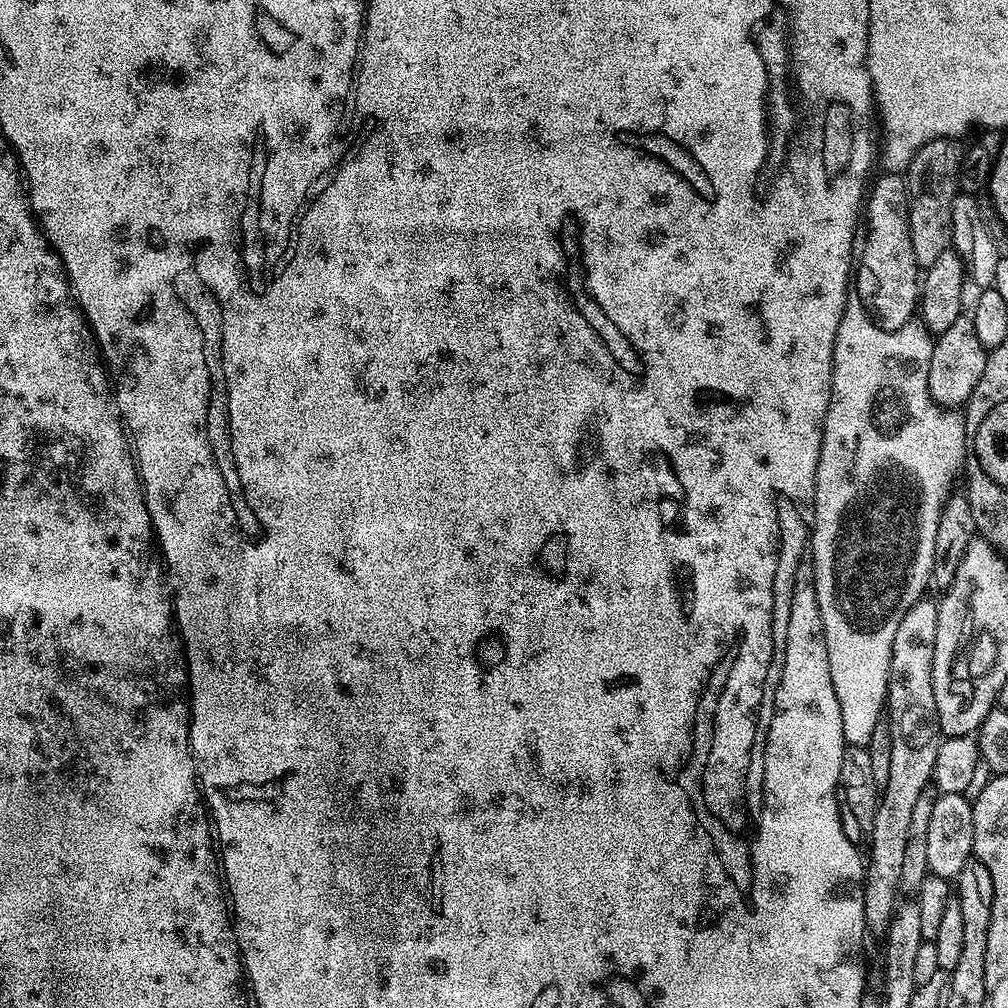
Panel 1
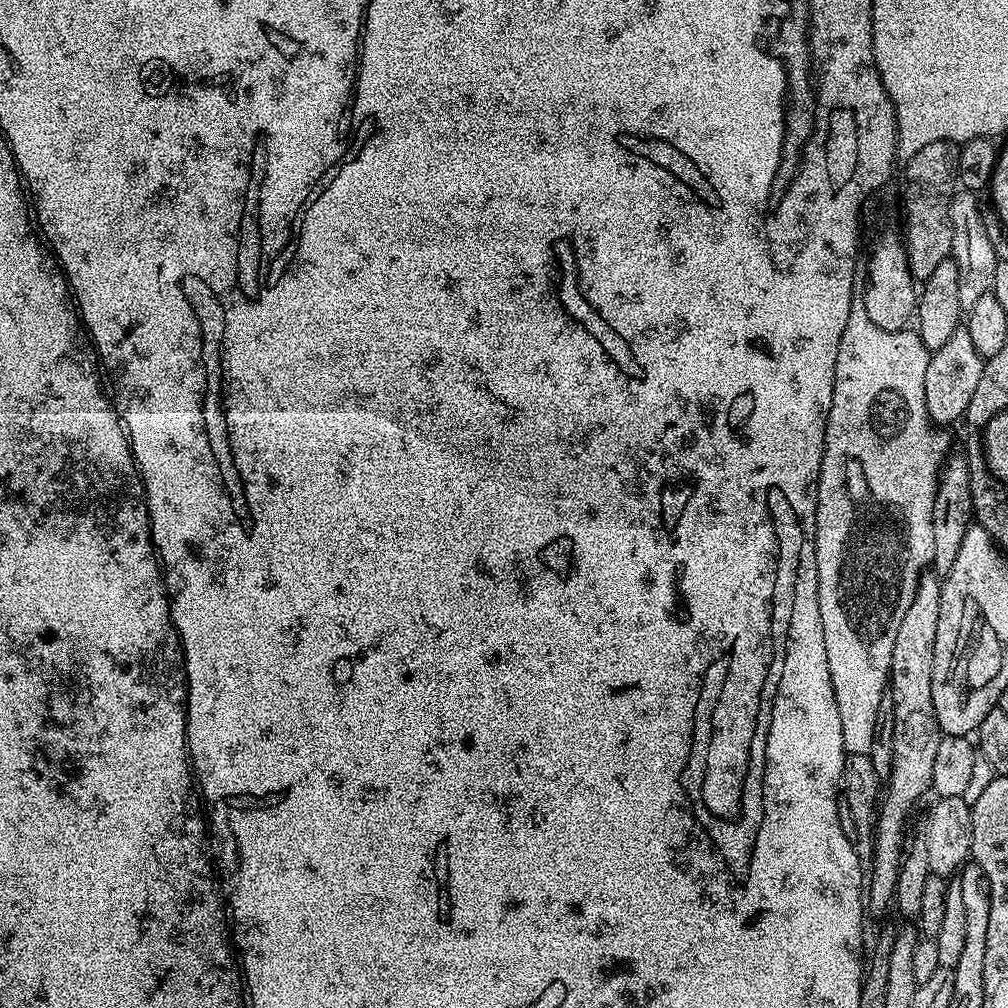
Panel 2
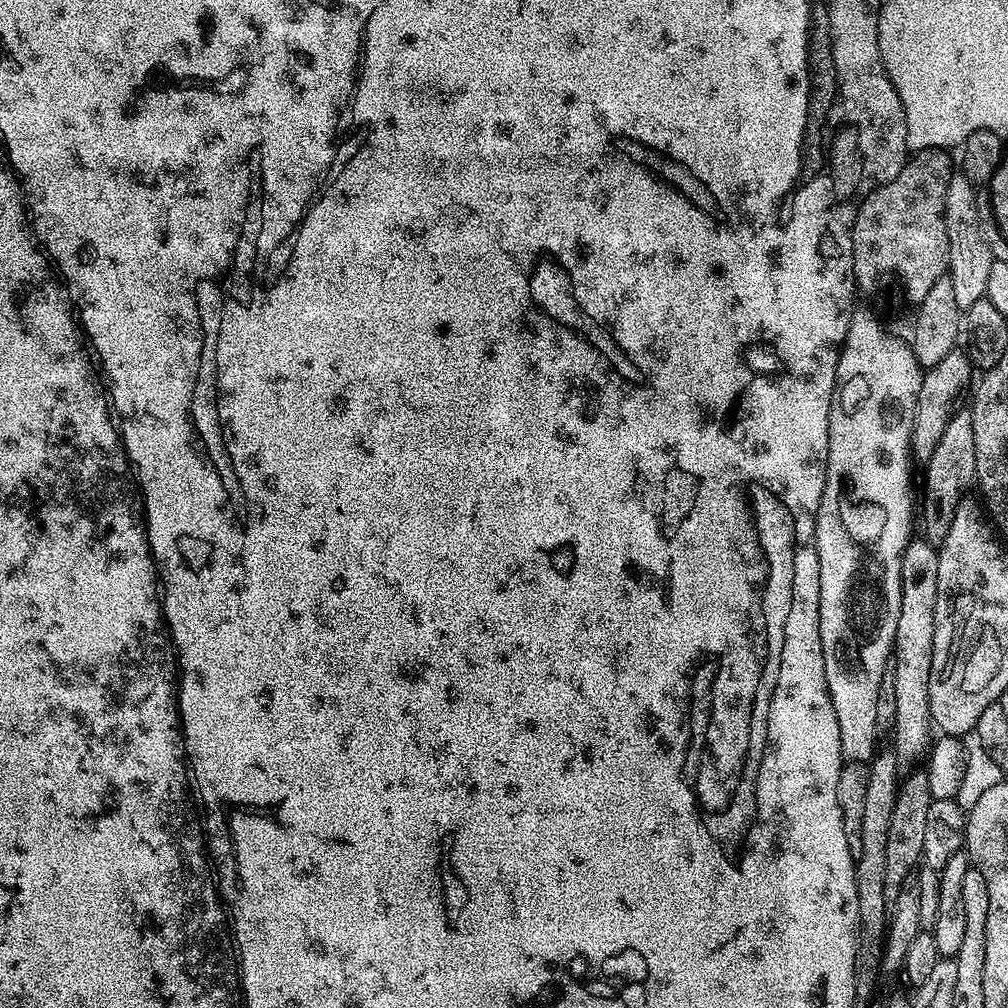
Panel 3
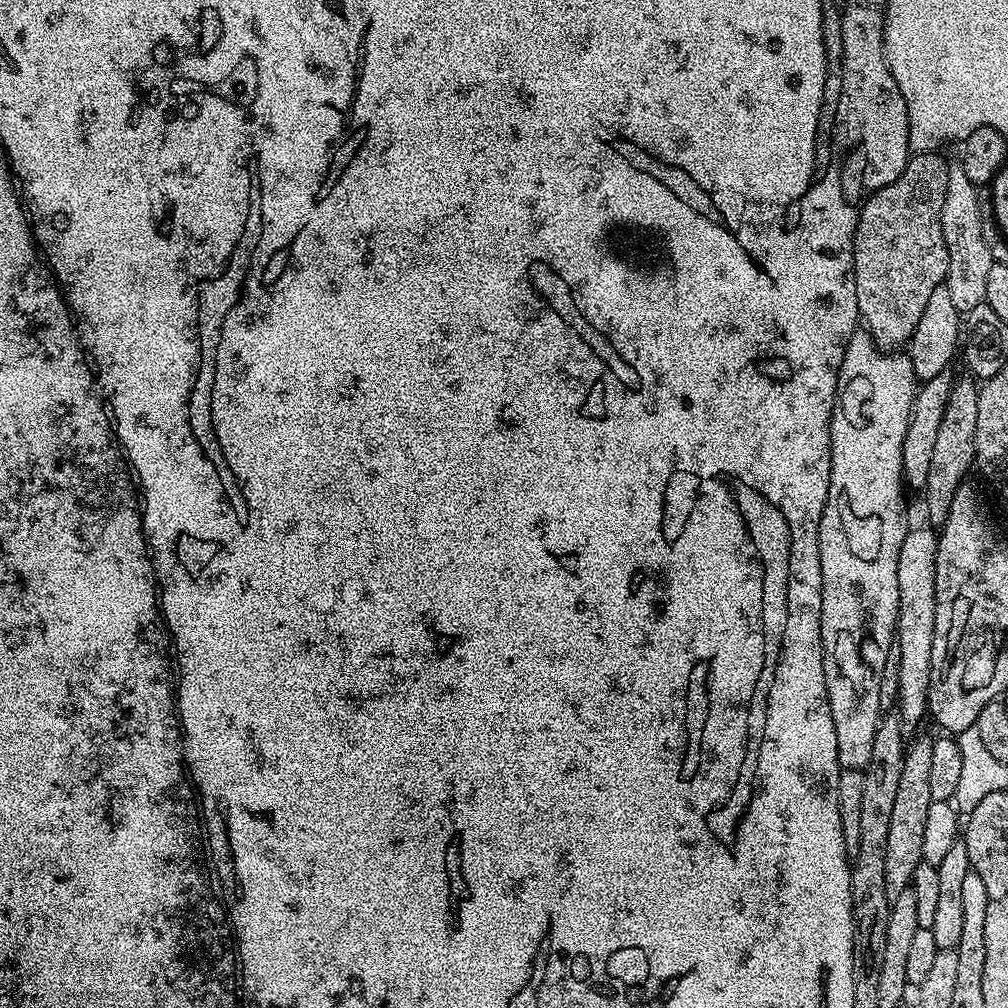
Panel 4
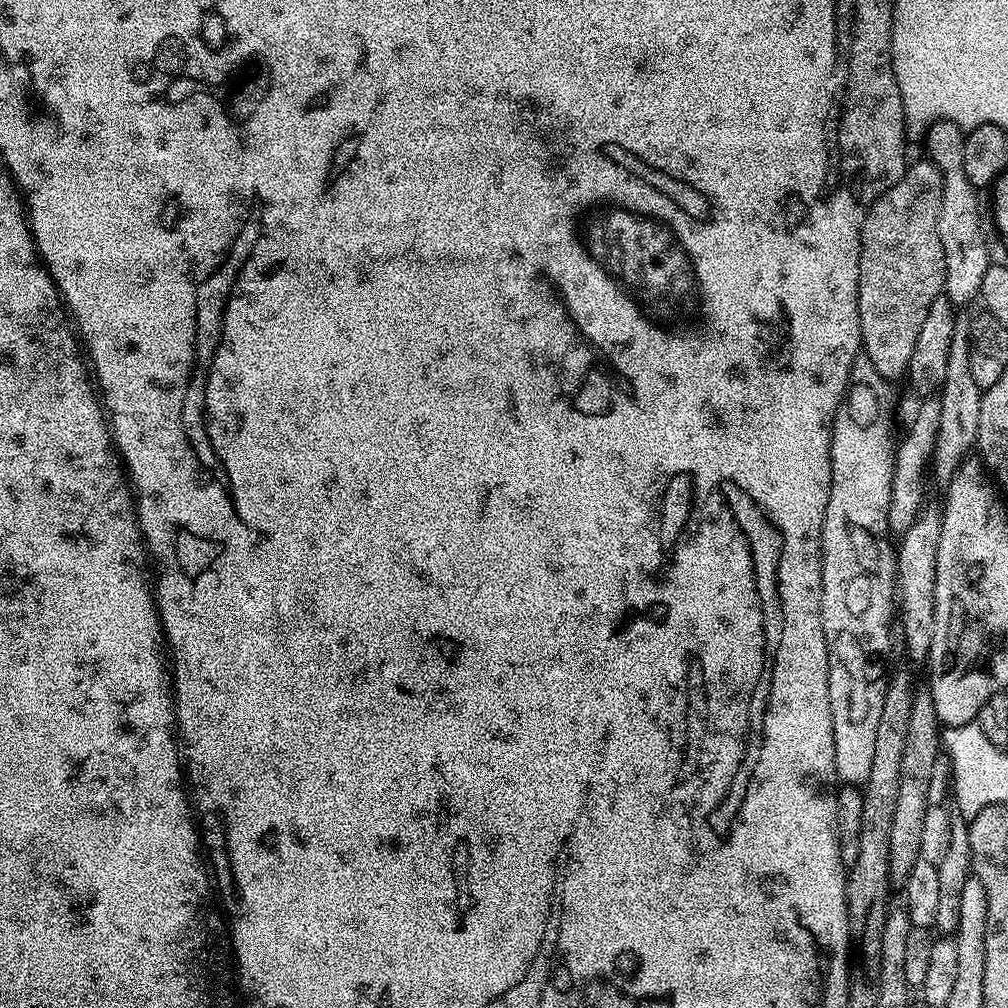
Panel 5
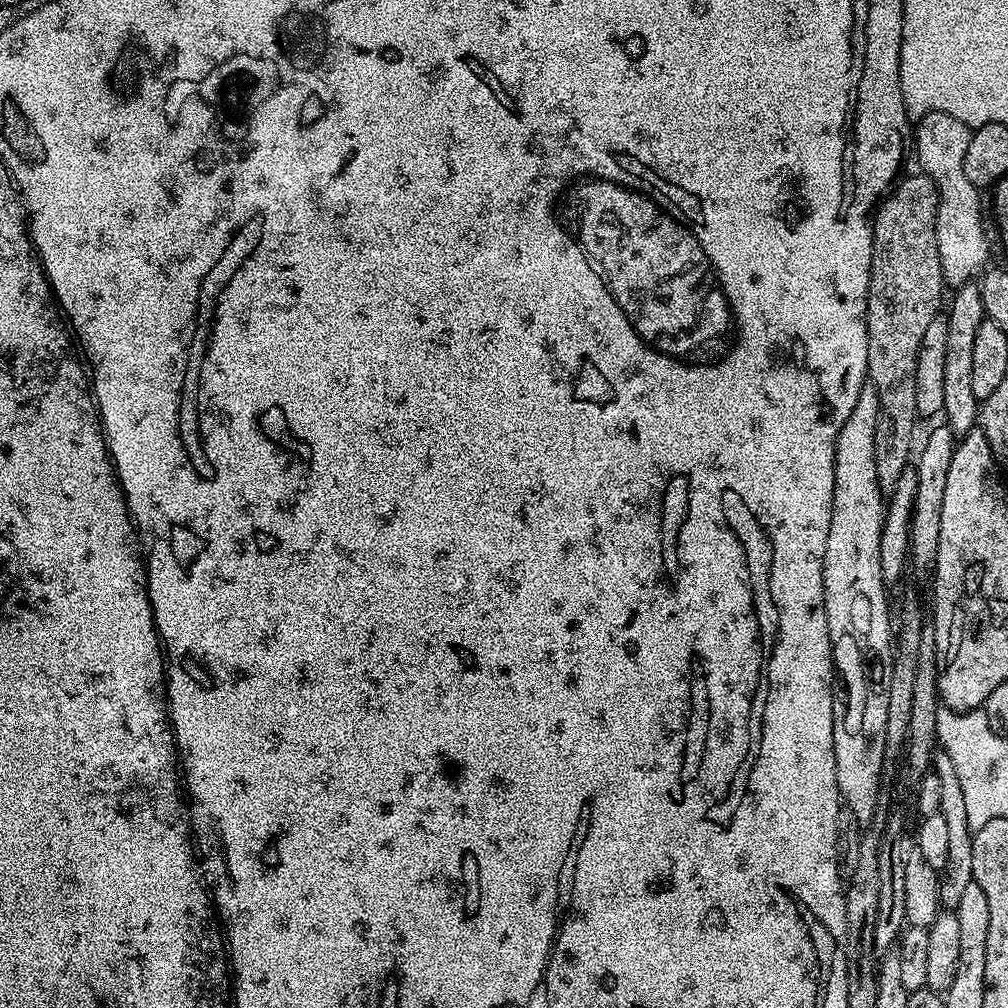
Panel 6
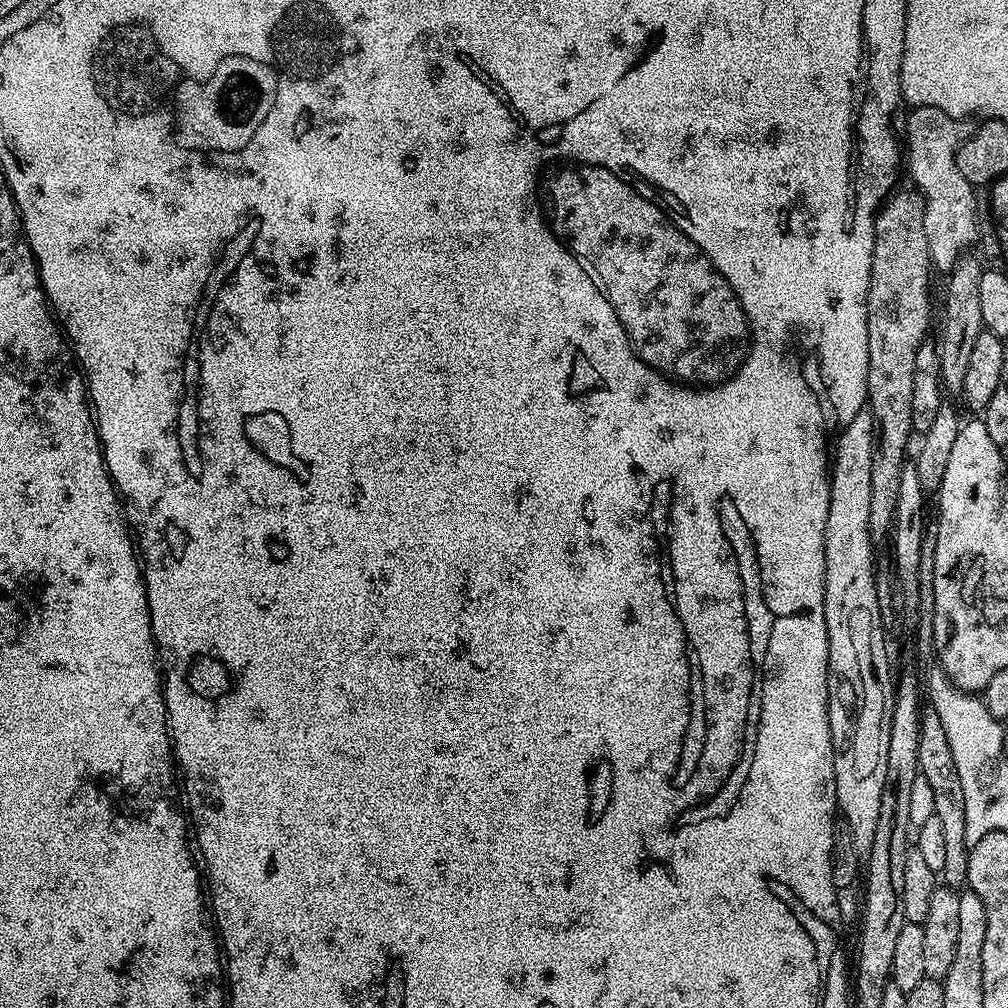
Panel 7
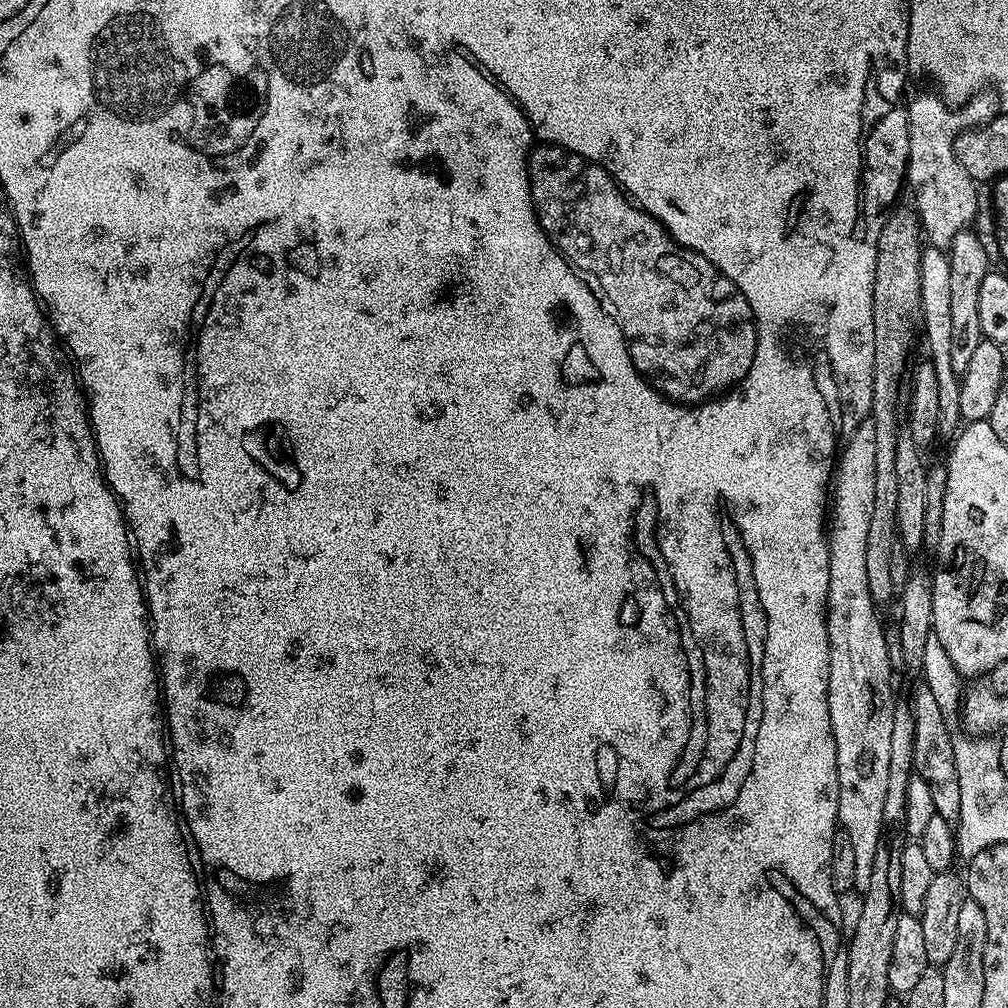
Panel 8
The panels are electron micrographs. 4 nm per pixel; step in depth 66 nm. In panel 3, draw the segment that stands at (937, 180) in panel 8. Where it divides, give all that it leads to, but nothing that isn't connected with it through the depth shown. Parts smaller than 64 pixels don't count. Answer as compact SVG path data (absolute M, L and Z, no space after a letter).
M952 175L946 191L944 212L946 234L950 238L947 275L954 286L954 299L958 301L962 310L974 306L974 302L985 299L986 282L990 279L990 266L993 262L990 250L982 238L982 229L978 226L977 195L977 185L971 184L965 176Z

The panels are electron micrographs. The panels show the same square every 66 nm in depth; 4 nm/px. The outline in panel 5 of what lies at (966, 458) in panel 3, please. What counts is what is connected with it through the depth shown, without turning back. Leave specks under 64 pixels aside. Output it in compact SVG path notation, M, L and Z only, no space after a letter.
M957 319L954 330L954 342L950 342L950 362L946 365L946 382L940 387L938 401L940 403L940 417L934 455L934 472L946 486L952 481L952 476L960 469L971 448L977 447L978 418L982 410L983 391L974 382L974 374L970 370L970 346L968 345L968 320Z

